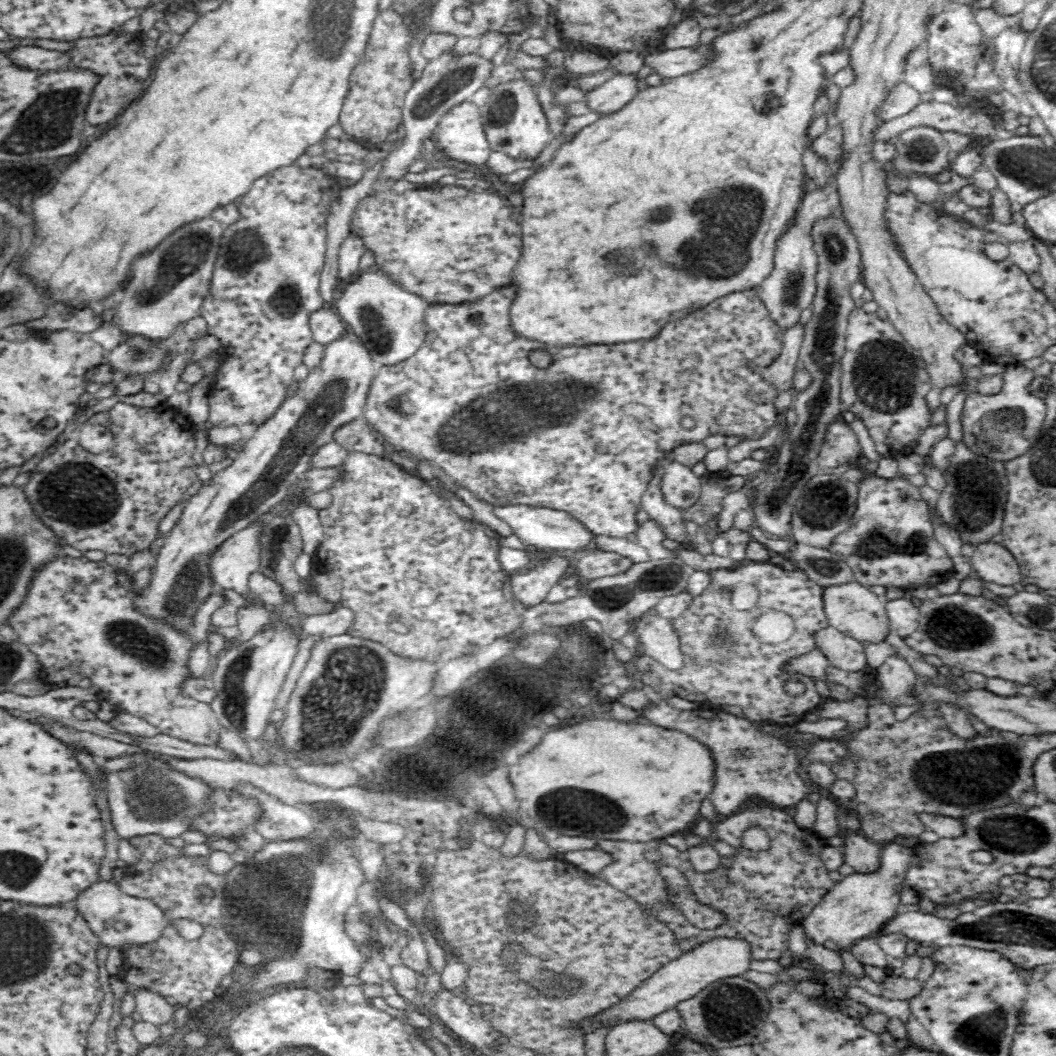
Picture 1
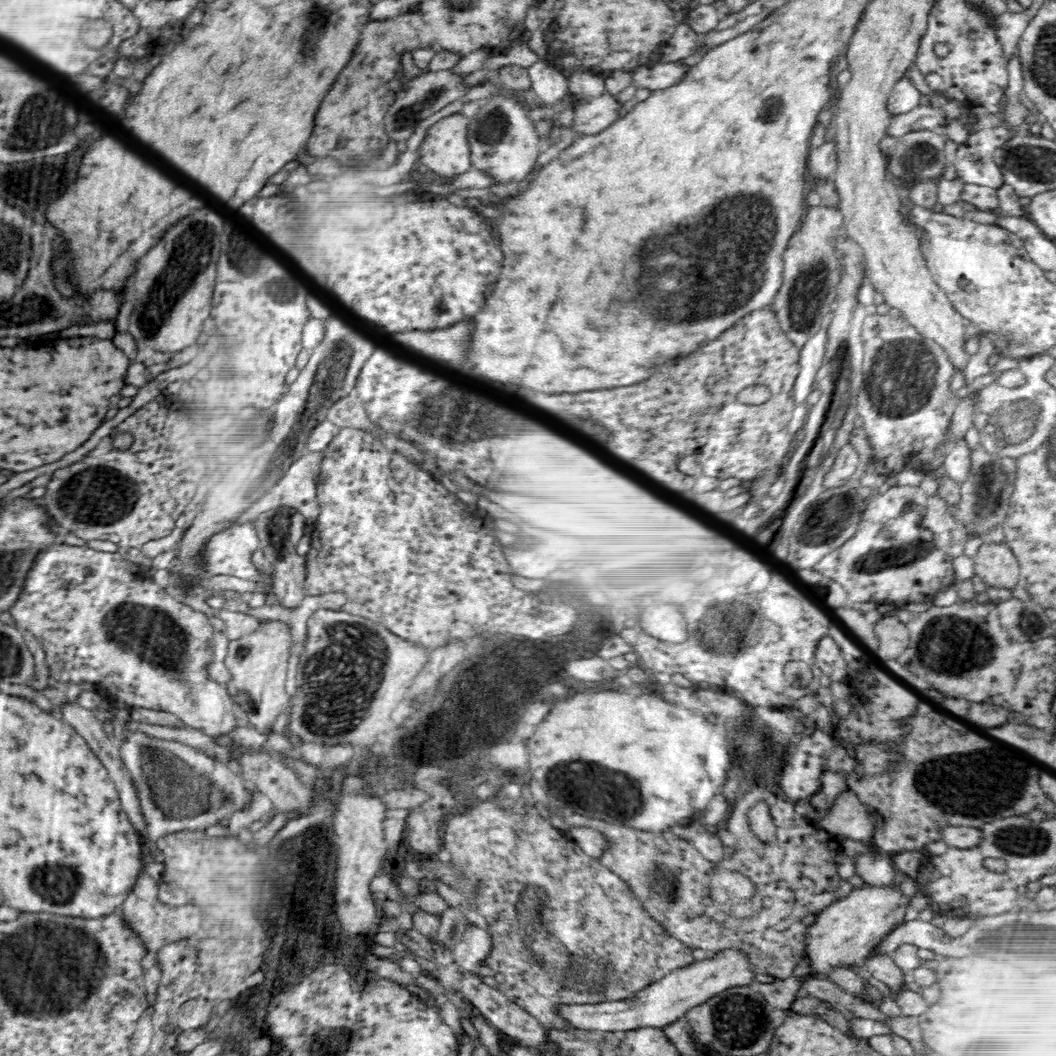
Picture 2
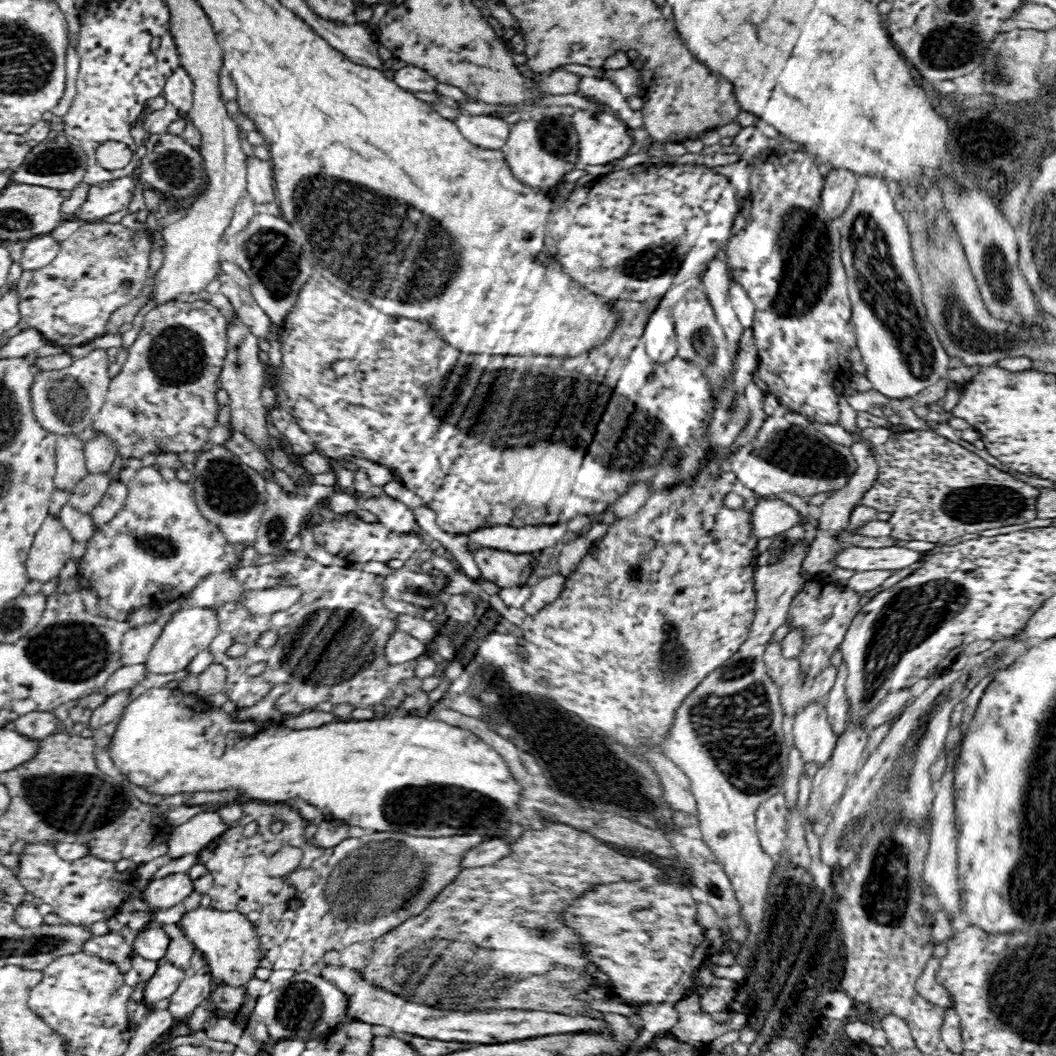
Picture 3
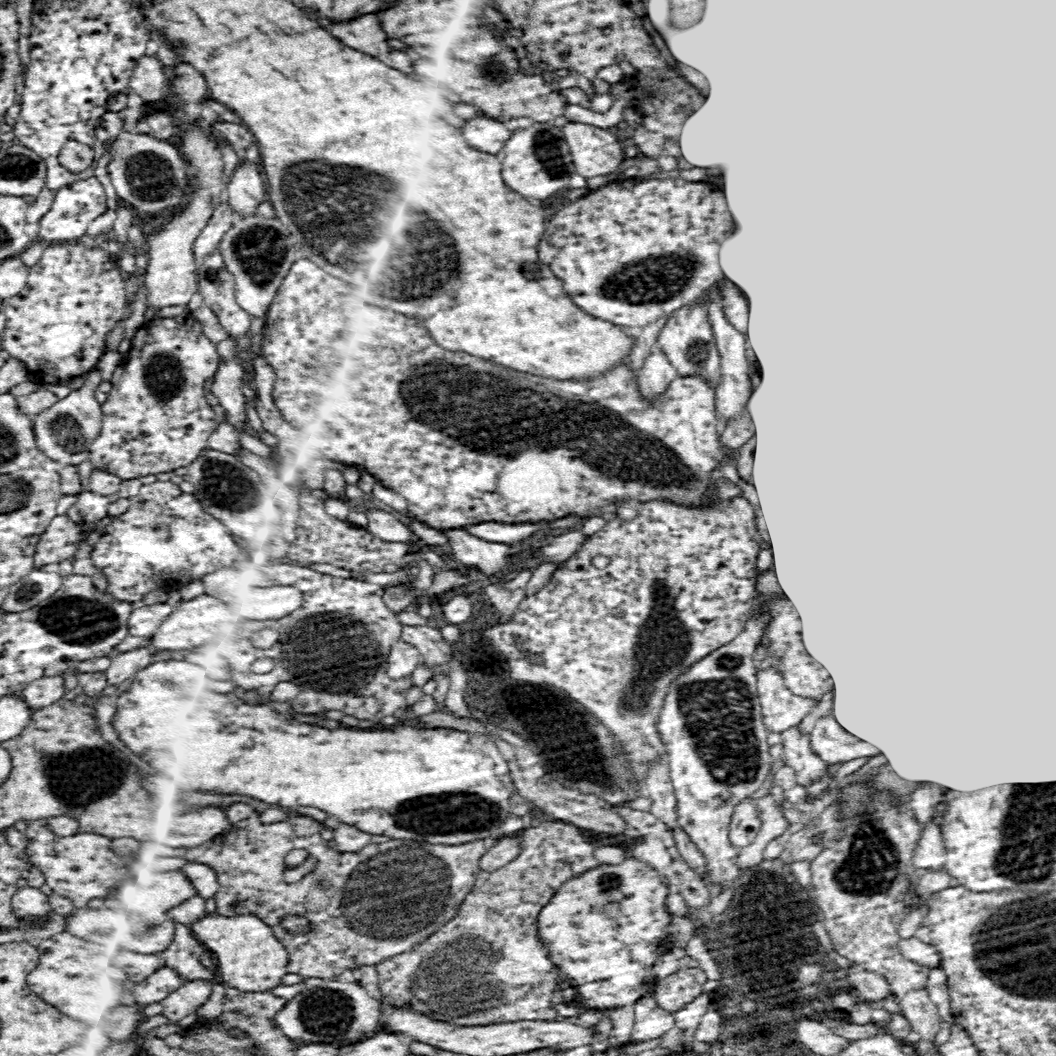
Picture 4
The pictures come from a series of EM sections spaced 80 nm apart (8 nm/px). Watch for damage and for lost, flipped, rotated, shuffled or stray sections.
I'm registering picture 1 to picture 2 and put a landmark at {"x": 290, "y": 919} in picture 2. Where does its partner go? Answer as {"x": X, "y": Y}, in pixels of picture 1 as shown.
{"x": 262, "y": 938}

